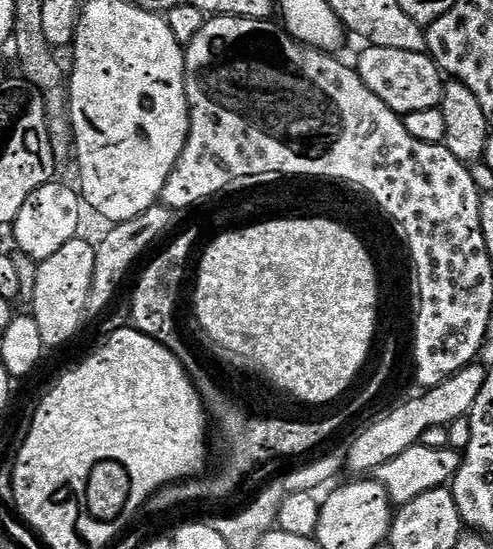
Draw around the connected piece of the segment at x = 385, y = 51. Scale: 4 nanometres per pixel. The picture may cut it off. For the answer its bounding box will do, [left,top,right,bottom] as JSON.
[355,45,445,115]

